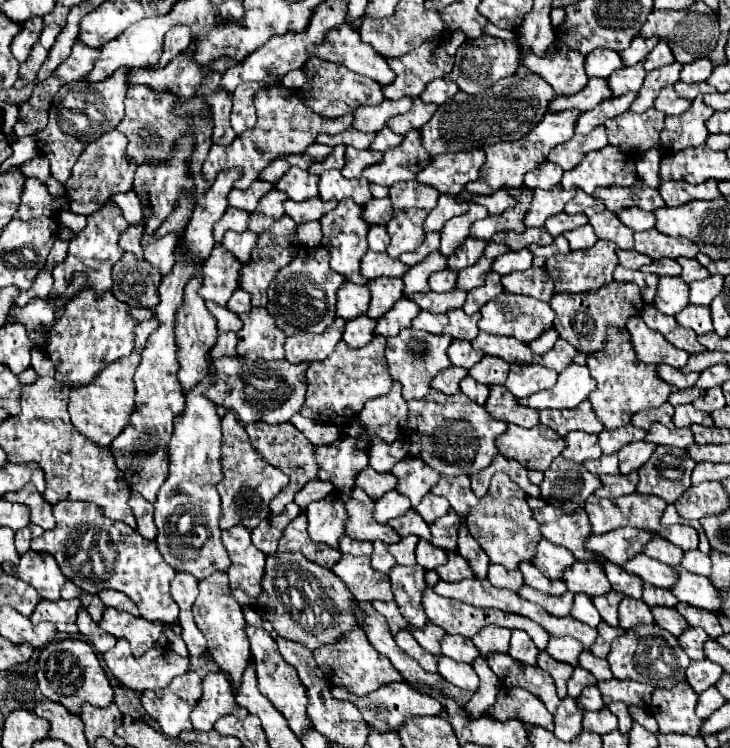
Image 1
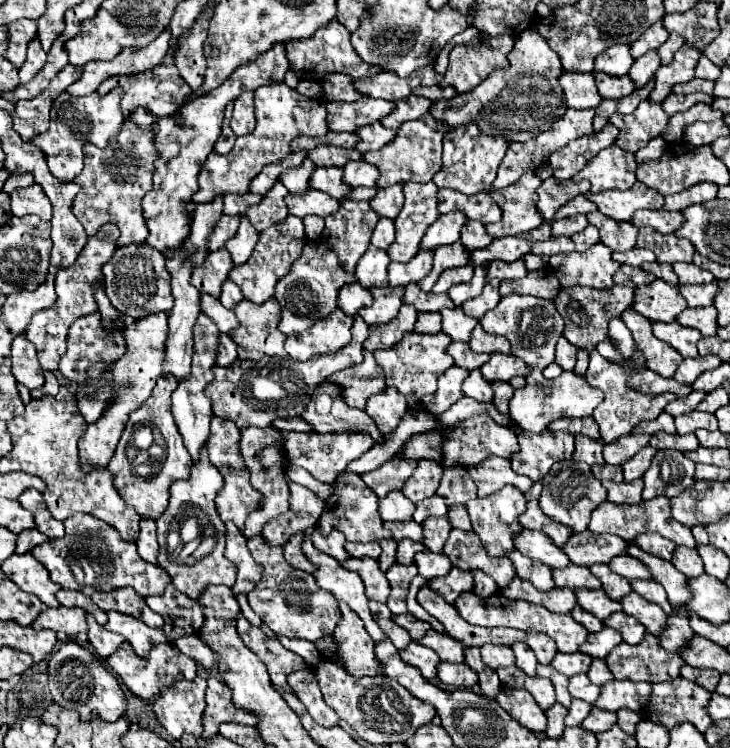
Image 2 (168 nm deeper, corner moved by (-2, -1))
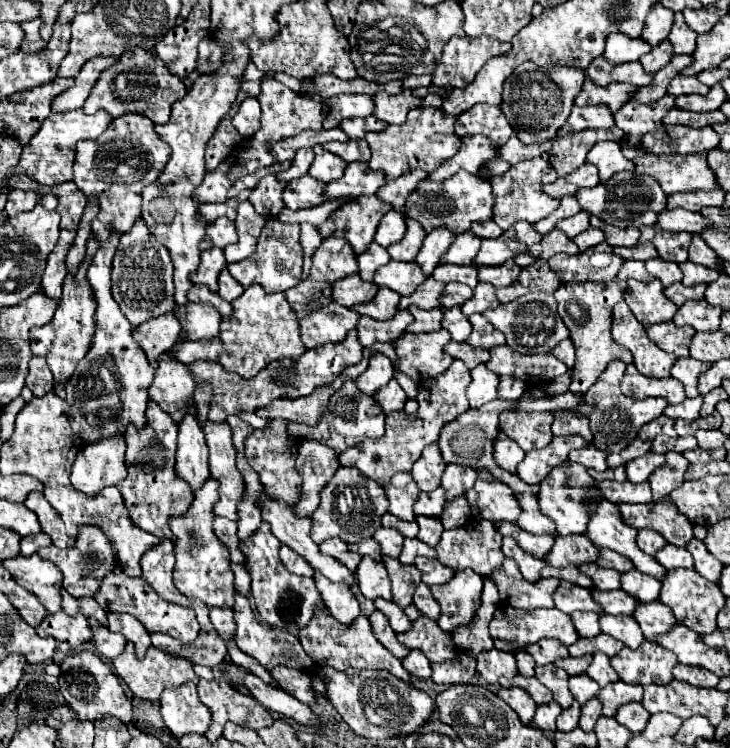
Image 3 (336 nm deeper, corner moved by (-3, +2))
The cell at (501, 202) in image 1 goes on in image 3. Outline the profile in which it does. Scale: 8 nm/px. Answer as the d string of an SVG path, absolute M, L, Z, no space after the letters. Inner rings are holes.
M458 172L444 182L422 180L416 186L416 190L410 194L404 212L406 212L408 218L418 220L426 232L430 232L438 226L446 226L452 232L460 234L460 232L466 232L472 222L492 220L492 216L494 216L494 196L492 196L488 182L482 182L474 174Z

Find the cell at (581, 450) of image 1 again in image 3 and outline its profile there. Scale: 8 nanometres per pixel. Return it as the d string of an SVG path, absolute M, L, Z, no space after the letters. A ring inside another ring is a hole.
M588 444L586 448L582 448L582 450L572 450L570 454L568 454L568 460L572 460L572 462L580 462L580 464L584 464L586 468L594 468L594 470L606 470L608 466L606 466L606 452L602 452L602 450L598 450L596 446L592 446L592 444Z

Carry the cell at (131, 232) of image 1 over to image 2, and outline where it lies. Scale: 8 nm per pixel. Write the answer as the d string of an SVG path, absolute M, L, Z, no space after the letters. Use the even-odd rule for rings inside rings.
M129 115L125 117L121 131L105 149L99 149L95 145L85 145L85 167L83 171L73 179L81 191L75 197L73 213L77 215L79 223L85 227L87 235L95 235L101 225L115 223L121 231L119 247L131 245L131 243L143 243L147 239L147 225L141 211L141 199L153 185L153 161L157 161L157 149L155 149L155 137L157 137L157 123L153 123L153 129L141 129L139 125L133 125L129 121Z

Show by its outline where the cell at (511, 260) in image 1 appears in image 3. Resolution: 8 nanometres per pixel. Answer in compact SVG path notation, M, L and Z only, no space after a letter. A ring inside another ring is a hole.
M514 260L504 262L502 266L480 266L478 270L480 282L490 282L496 288L510 286L512 282L518 280L518 276L520 276L520 268L514 264Z

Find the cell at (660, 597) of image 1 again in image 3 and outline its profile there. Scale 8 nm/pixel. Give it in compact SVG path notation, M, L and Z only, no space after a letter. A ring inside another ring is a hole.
M630 570L622 574L622 590L626 590L628 594L634 594L640 602L656 602L660 588L662 588L662 582L646 574L640 574L638 570Z

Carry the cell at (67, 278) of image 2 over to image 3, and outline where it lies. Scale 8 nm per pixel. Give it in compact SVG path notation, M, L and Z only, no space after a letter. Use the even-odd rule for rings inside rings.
M90 238L90 242L86 244L86 258L82 260L82 264L78 266L76 274L68 274L66 282L64 282L64 290L62 296L58 300L58 310L54 314L54 318L38 328L30 330L30 348L32 354L36 356L44 356L48 360L48 368L54 374L56 382L66 382L70 378L70 374L74 372L74 366L78 364L78 360L82 360L82 356L86 356L88 348L90 348L90 336L94 334L94 314L96 314L96 302L86 278L86 270L90 266L92 256L98 250L98 240ZM74 360L74 364L70 364Z

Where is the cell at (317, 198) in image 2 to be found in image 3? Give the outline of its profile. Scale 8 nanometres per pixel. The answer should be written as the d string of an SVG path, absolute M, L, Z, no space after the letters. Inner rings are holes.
M310 176L296 178L294 182L288 182L284 190L284 206L290 210L300 210L300 208L312 208L322 202L326 202L324 196L324 182L318 182Z

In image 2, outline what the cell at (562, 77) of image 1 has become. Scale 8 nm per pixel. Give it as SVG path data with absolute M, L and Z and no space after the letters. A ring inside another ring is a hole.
M563 73L559 85L563 87L567 107L571 109L595 109L603 101L595 87L593 73Z

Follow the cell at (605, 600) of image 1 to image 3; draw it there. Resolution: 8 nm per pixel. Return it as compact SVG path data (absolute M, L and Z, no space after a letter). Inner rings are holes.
M566 580L560 582L560 588L554 594L554 604L558 610L566 614L572 614L574 610L584 610L584 612L592 610L596 614L602 614L602 606L594 600L592 588L582 588Z

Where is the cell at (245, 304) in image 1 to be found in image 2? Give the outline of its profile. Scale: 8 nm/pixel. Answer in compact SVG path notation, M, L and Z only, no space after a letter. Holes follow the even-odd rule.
M225 281L225 285L221 285L221 297L219 297L219 301L223 303L223 307L227 307L227 309L233 309L239 301L243 299L243 293L241 293L241 289L233 283L233 281Z

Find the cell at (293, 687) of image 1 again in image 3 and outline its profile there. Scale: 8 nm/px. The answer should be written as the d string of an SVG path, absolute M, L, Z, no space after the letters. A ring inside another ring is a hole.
M236 594L236 604L234 604L234 622L236 622L236 646L256 658L266 670L272 670L276 666L288 666L288 668L298 668L298 670L308 670L314 664L310 662L310 656L302 650L298 638L286 630L272 630L266 624L258 622L254 616L254 610L250 608L248 598Z

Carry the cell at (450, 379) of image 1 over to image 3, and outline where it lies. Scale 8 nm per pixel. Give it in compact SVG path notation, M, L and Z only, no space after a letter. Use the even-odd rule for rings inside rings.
M454 360L452 366L440 374L438 378L430 378L430 382L422 384L418 390L418 414L414 418L410 418L404 412L394 412L386 416L386 434L382 438L378 438L378 442L364 442L364 446L354 446L346 452L342 452L338 456L342 466L354 466L358 470L362 470L362 474L374 482L378 482L380 486L388 486L390 478L398 472L410 472L414 462L420 458L422 450L438 440L438 430L458 418L458 414L466 412L468 406L468 398L466 398L466 388L470 384L470 370L460 362Z

